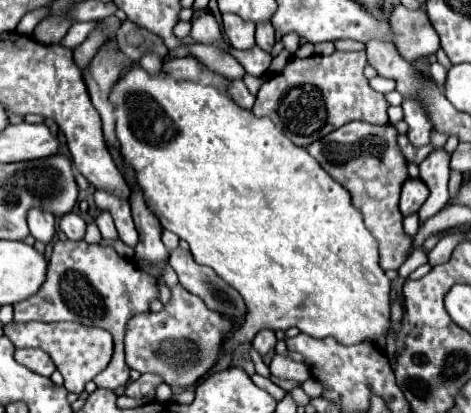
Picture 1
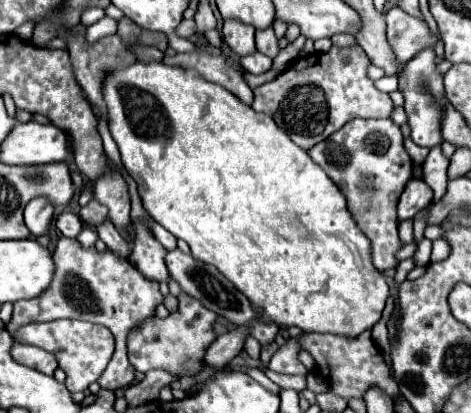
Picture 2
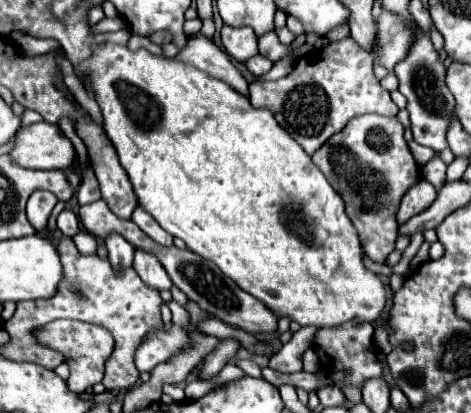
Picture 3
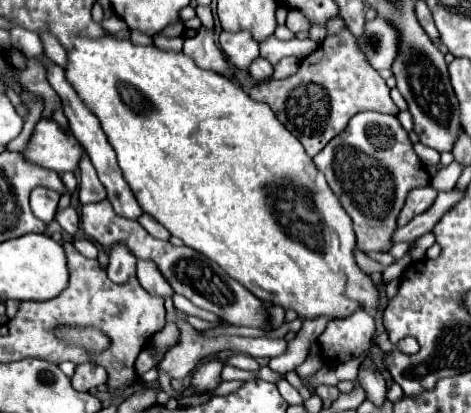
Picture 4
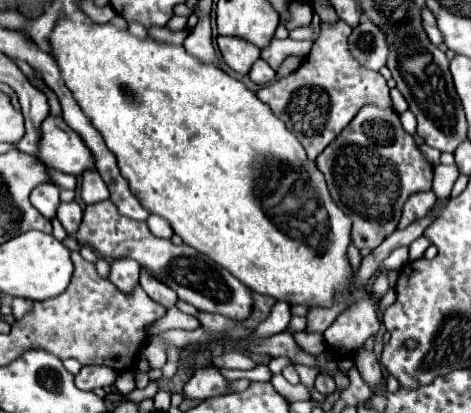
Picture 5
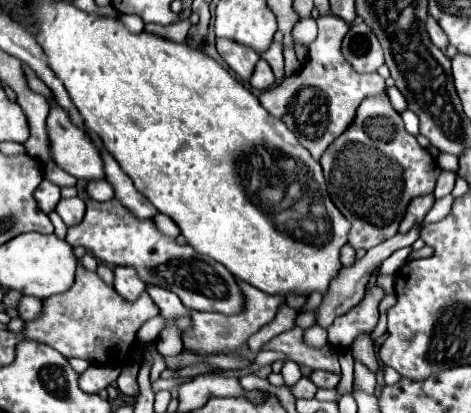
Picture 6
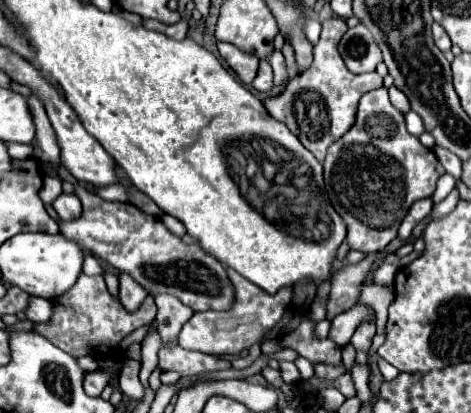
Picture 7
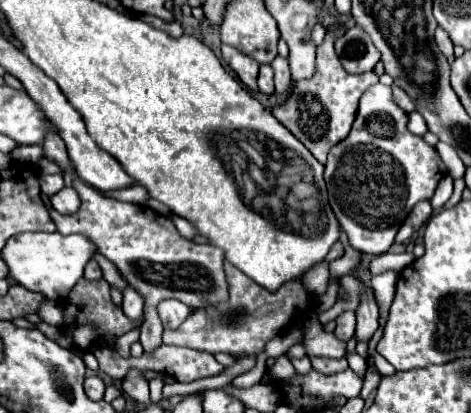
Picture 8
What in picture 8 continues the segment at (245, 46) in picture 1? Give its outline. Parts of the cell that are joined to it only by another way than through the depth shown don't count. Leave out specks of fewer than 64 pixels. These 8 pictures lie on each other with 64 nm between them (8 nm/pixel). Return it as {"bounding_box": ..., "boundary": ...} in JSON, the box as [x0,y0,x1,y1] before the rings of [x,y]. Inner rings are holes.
{"bounding_box":[222,44,258,92],"boundary":[[[222,44],[222,58],[224,62],[238,74],[238,78],[254,92],[258,92],[258,84],[256,84],[256,78],[258,78],[258,62],[244,56],[242,52],[238,52],[236,48],[228,46],[228,44]]]}

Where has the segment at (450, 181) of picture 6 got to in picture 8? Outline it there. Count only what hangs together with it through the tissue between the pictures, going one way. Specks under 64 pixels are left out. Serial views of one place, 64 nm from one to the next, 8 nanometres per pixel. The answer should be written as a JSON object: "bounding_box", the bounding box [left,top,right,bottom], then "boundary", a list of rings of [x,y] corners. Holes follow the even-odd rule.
{"bounding_box":[430,176,454,212],"boundary":[[[446,176],[446,178],[438,184],[438,188],[436,188],[436,192],[434,192],[432,200],[430,200],[434,212],[440,212],[440,210],[444,208],[444,204],[446,204],[446,202],[450,200],[450,196],[452,196],[452,190],[454,190],[454,186],[452,186],[452,176]]]}

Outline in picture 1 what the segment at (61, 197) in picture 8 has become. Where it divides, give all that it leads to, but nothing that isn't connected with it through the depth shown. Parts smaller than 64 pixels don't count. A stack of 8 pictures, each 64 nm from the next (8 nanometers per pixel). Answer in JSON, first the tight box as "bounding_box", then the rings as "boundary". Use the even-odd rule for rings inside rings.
{"bounding_box":[58,212,86,240],"boundary":[[[68,212],[68,214],[64,214],[60,218],[58,228],[66,234],[66,238],[70,238],[70,240],[82,240],[84,232],[86,232],[86,222],[84,222],[84,218],[80,214]]]}

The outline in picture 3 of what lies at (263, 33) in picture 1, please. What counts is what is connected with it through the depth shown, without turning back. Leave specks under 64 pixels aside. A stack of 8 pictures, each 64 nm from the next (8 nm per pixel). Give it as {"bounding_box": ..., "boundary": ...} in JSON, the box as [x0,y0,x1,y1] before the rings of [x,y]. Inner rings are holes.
{"bounding_box":[258,32,290,62],"boundary":[[[268,32],[268,34],[260,36],[260,38],[258,38],[258,48],[260,48],[260,54],[266,56],[268,60],[272,60],[272,62],[278,62],[278,60],[284,58],[284,56],[288,54],[288,50],[290,50],[288,46],[280,44],[276,32]]]}

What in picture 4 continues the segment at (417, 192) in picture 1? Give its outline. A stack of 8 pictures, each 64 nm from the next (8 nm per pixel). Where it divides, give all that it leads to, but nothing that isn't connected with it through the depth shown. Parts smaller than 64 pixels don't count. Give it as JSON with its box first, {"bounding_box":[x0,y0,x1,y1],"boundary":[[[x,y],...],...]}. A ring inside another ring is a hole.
{"bounding_box":[398,186,438,226],"boundary":[[[432,186],[412,190],[406,198],[406,204],[404,204],[400,216],[398,216],[398,226],[404,226],[404,224],[408,224],[408,220],[412,220],[412,216],[418,216],[418,214],[426,212],[434,204],[436,194],[438,192]]]}

